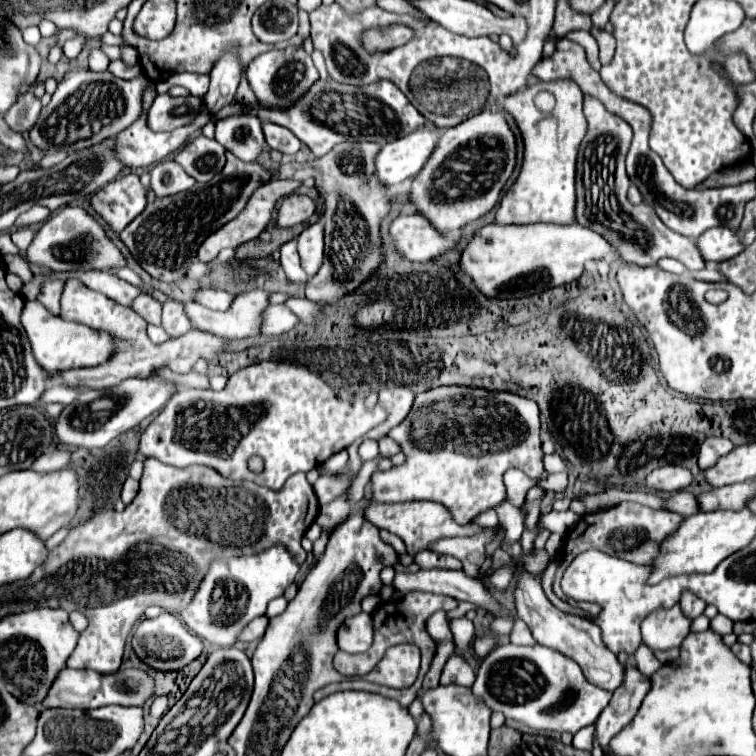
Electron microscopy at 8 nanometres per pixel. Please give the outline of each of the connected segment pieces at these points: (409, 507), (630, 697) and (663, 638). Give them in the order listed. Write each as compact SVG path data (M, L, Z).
M404 502L404 504L370 504L364 508L364 518L374 524L376 528L384 528L396 536L400 536L408 548L408 554L418 554L422 550L428 550L432 542L438 542L442 538L456 538L456 536L470 536L480 532L476 524L460 526L452 520L450 512L438 504L438 502Z
M628 662L622 686L614 690L610 704L596 720L596 740L600 742L602 750L606 750L610 738L618 734L634 718L648 690L650 690L650 680L642 676L642 672L638 672L634 664Z
M680 604L668 610L654 610L642 622L642 642L652 650L670 650L688 636L692 620L682 614Z

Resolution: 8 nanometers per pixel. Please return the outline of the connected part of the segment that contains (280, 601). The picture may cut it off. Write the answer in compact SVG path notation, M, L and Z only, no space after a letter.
M284 596L274 598L274 600L268 604L268 612L266 612L266 616L268 616L268 618L278 616L278 614L282 614L282 612L286 610L286 606L288 606L288 600L286 600Z

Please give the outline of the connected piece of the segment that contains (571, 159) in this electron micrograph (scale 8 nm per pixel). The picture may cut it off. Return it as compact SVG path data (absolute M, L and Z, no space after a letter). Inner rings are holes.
M570 80L538 82L524 86L514 96L504 100L504 108L512 114L524 142L524 160L520 174L512 186L504 190L504 196L496 208L498 224L574 224L574 170L578 146L586 134L586 118L582 114L582 92ZM552 92L556 106L546 112L538 110L535 98L539 93Z

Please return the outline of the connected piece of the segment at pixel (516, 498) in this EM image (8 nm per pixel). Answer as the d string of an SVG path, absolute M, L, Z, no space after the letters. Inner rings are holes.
M516 468L506 471L504 474L504 484L506 486L507 501L516 507L521 507L525 501L528 490L547 476L548 473L544 471L540 478L531 479L523 475L521 470Z

